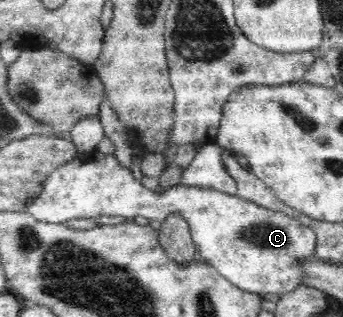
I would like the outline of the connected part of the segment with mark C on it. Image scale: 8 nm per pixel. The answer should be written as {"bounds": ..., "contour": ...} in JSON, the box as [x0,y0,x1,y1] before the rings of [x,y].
{"bounds":[28,149,316,296],"contour":[[[96,149],[89,154],[77,153],[71,161],[57,167],[44,181],[43,189],[28,206],[28,212],[36,220],[54,224],[99,215],[141,216],[162,223],[169,214],[183,214],[202,262],[211,265],[239,290],[260,296],[285,295],[303,285],[305,270],[301,261],[311,259],[316,253],[314,229],[286,213],[264,208],[244,200],[238,194],[181,183],[150,191],[135,179],[131,169],[119,164],[114,154]]]}

